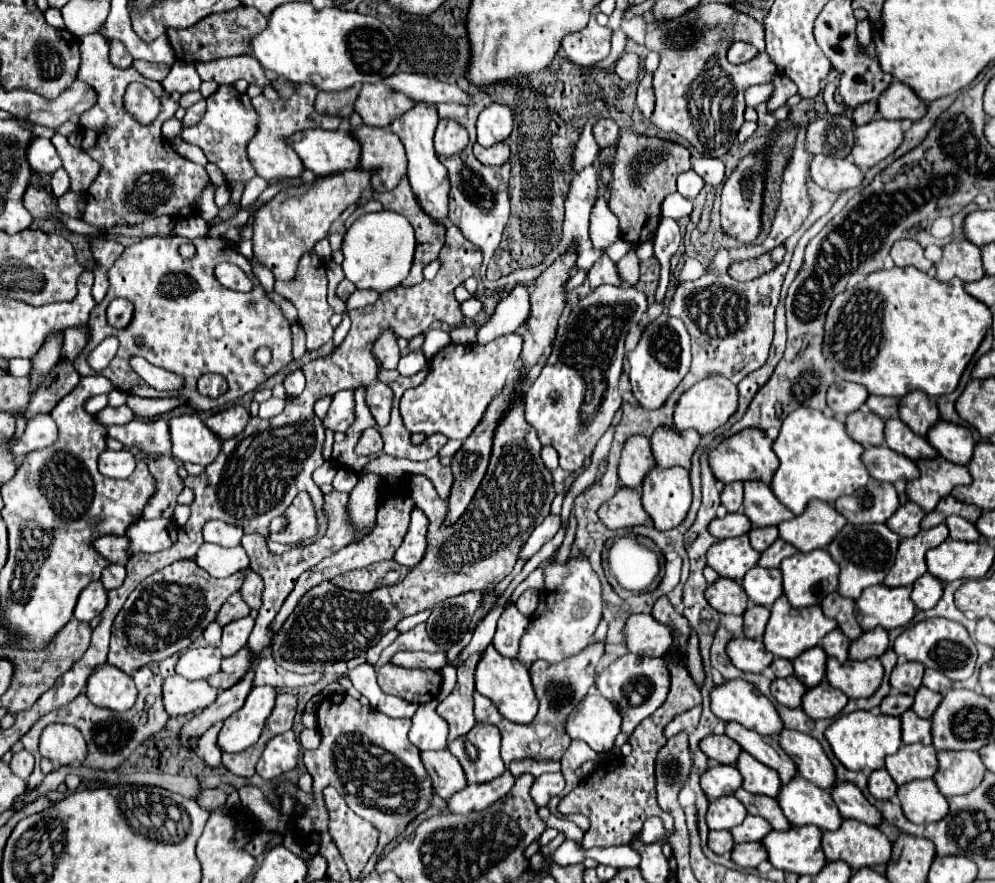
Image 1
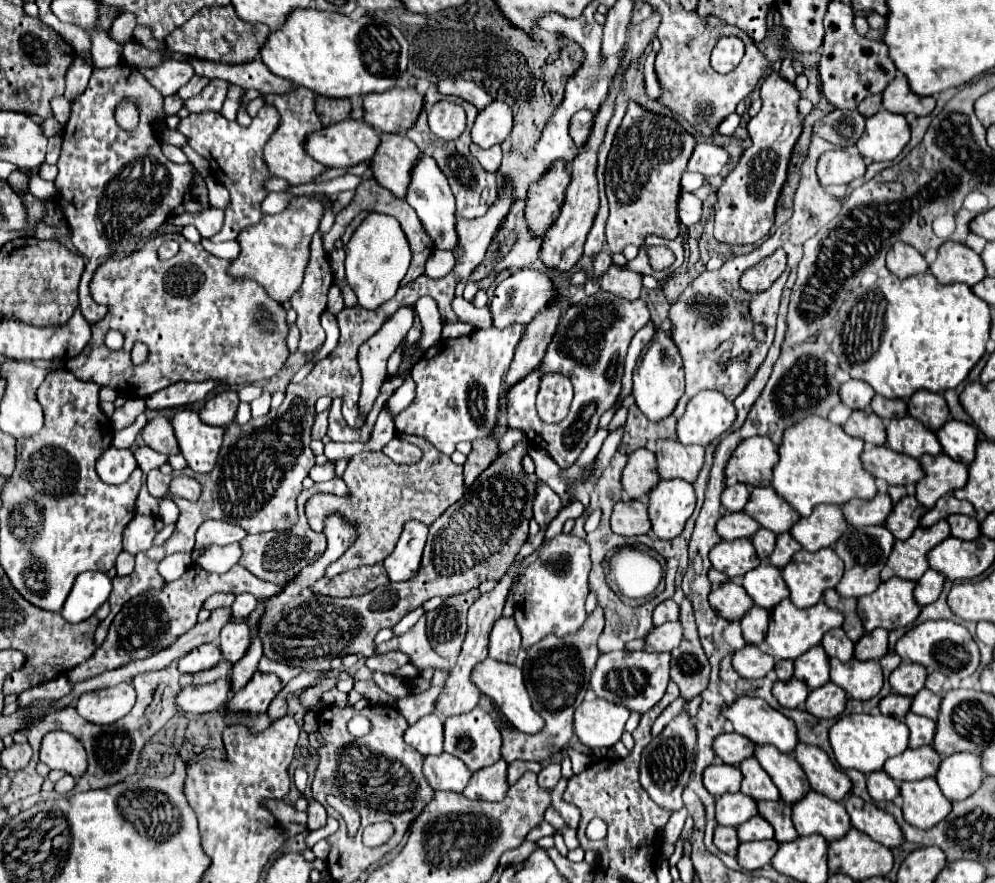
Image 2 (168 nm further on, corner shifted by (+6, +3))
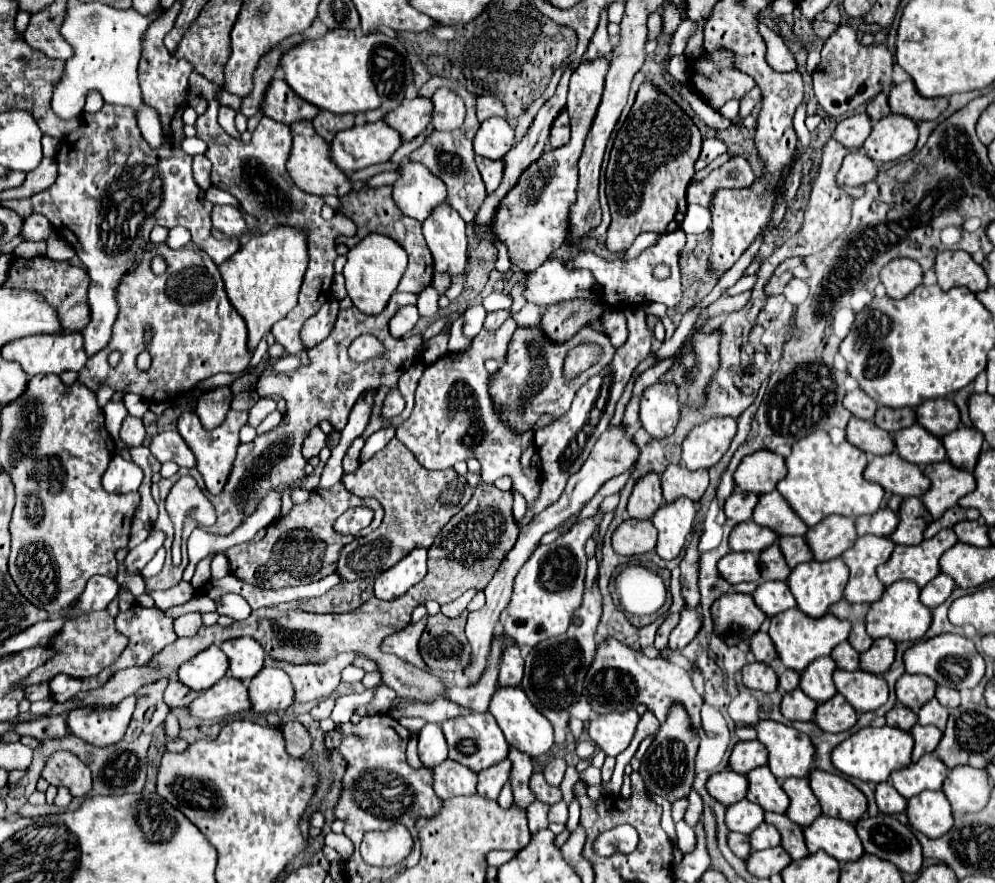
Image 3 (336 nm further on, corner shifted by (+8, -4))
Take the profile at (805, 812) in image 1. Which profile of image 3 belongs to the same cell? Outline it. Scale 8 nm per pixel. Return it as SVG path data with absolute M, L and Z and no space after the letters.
M819 815L815 823L803 827L805 845L811 853L823 849L827 855L835 857L837 861L853 861L863 855L861 839L853 827L853 823L845 823L845 819L829 819Z

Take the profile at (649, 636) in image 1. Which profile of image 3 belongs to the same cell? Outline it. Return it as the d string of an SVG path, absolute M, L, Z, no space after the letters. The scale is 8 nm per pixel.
M683 609L677 627L669 635L669 649L671 651L683 649L697 635L699 627L701 627L701 615L695 609Z

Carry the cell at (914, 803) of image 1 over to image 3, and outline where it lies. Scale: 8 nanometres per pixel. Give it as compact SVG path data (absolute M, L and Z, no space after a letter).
M923 791L907 801L909 825L929 839L937 839L953 825L951 805L941 791Z

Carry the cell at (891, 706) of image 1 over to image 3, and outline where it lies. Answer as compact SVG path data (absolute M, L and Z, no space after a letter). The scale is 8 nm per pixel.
M903 705L893 707L893 709L885 715L885 719L887 719L887 725L899 727L899 729L903 729L903 731L909 731L909 729L917 723L917 715L915 715L911 709L903 707Z

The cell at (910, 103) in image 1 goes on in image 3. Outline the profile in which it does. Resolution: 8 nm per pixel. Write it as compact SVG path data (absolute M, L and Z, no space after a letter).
M907 79L889 91L889 107L891 107L891 113L915 119L915 123L931 121L945 111L947 97L925 99L917 93L913 79Z

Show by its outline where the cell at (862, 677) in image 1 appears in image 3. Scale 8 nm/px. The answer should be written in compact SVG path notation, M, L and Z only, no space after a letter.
M837 669L833 673L833 681L837 687L837 693L841 693L859 713L863 711L875 711L887 701L887 683L881 675L865 673L865 671L843 671Z

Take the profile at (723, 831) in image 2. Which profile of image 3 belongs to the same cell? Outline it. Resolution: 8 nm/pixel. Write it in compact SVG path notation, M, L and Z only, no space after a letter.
M729 833L727 835L727 845L729 849L739 857L739 859L747 859L751 847L749 847L749 837L741 835L741 833Z

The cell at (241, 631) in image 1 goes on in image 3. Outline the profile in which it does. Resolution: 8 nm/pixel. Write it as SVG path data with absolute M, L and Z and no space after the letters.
M237 637L221 643L221 651L229 659L229 669L235 679L251 679L259 673L265 661L265 651L253 637Z

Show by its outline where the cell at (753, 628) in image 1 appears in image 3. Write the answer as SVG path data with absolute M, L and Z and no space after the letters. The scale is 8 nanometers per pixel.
M757 631L757 635L753 635L751 653L755 655L757 661L763 661L763 663L771 663L777 657L773 641L769 639L769 635L765 631Z

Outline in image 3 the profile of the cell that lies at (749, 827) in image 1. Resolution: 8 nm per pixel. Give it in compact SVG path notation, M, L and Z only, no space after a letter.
M761 823L755 831L749 833L749 845L751 849L769 849L769 847L777 847L781 841L777 829L769 823Z

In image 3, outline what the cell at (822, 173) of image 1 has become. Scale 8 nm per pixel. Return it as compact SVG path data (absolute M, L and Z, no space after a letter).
M851 151L843 159L843 165L837 173L837 183L857 187L873 181L875 175L877 175L877 165L863 151Z

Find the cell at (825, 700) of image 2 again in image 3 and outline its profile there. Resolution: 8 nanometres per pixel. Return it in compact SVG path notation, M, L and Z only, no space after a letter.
M835 693L829 701L819 703L813 721L829 733L847 731L857 723L857 711L845 701L843 695Z

